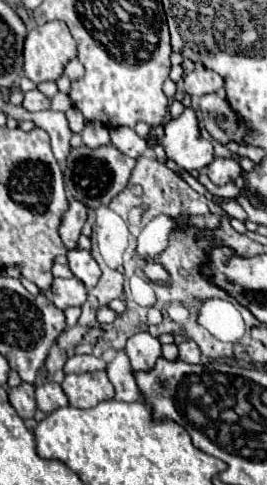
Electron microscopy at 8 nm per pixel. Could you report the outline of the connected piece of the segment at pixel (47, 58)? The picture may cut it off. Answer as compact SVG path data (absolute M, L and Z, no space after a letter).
M50 21L44 25L34 27L24 43L24 75L32 79L34 83L44 83L44 81L58 81L66 63L76 57L76 41L62 21Z

